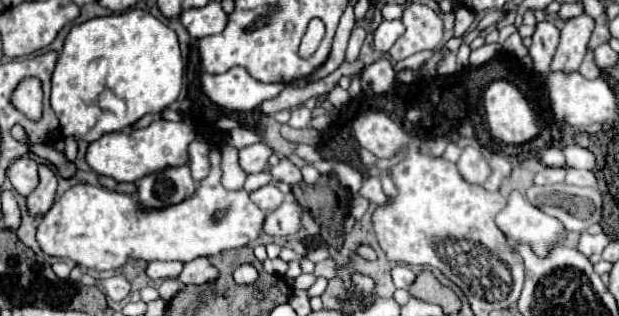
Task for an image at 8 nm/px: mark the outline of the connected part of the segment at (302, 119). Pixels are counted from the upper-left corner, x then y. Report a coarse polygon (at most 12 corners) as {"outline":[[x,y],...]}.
{"outline":[[302,106],[292,108],[288,124],[292,128],[306,128],[312,110]]}

